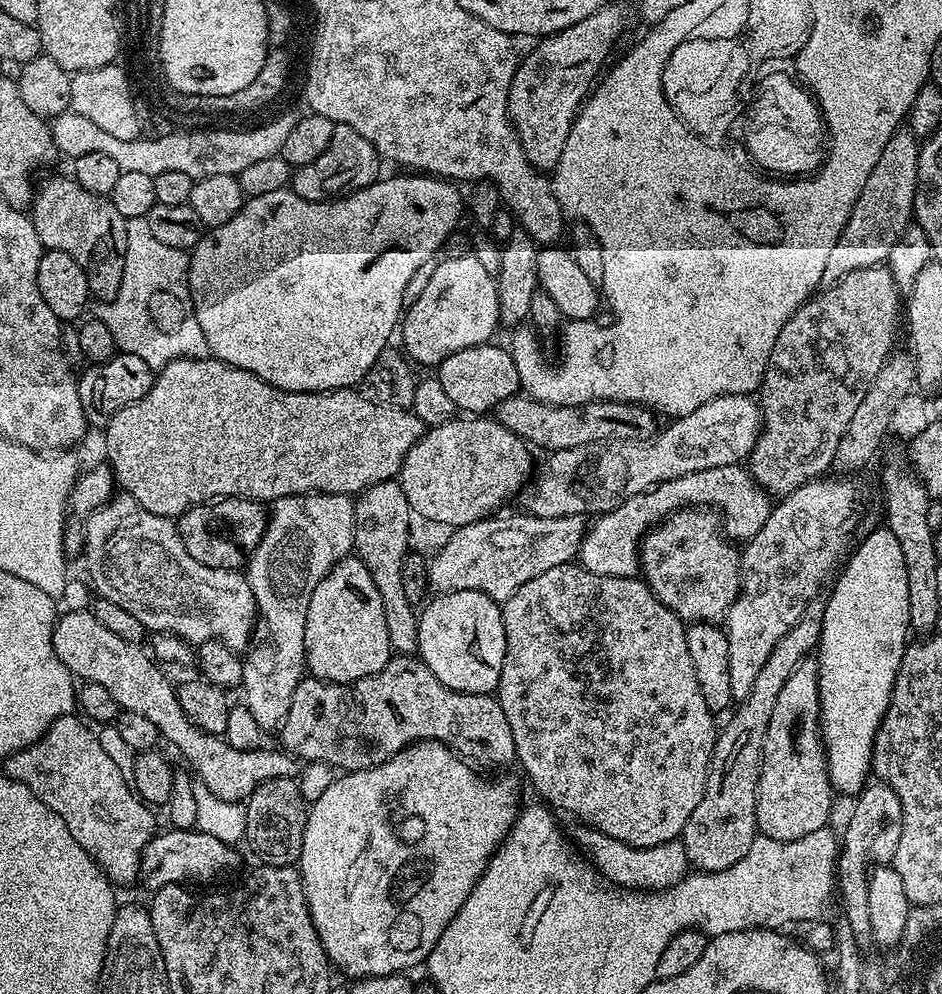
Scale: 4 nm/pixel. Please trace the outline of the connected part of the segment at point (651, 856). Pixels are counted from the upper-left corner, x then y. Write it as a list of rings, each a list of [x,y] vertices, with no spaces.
[[[580,826],[580,829],[576,832],[576,840],[575,843],[583,849],[587,859],[607,879],[611,880],[613,884],[623,886],[629,890],[663,890],[671,888],[672,885],[684,878],[686,869],[689,867],[688,855],[682,850],[664,852],[668,850],[631,848],[630,845],[610,838],[604,832],[600,832],[591,826]]]

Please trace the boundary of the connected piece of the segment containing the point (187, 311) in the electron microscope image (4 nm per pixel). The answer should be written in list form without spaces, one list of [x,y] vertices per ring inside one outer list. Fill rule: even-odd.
[[[139,216],[129,220],[126,226],[122,286],[118,286],[118,294],[114,299],[95,305],[95,319],[110,326],[110,334],[114,334],[117,349],[138,354],[138,358],[142,358],[142,362],[146,362],[146,366],[154,370],[164,368],[175,360],[203,360],[209,355],[206,334],[202,334],[202,326],[198,326],[198,314],[192,304],[192,292],[188,288],[189,259],[188,252],[174,250],[174,246],[158,242],[158,238],[150,234],[150,222],[147,218]]]

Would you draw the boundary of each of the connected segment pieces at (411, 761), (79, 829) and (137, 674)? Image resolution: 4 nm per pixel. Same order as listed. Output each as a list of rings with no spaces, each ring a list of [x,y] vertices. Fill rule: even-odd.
[[[419,740],[417,744],[403,748],[378,766],[341,775],[341,780],[340,777],[333,779],[332,784],[326,786],[322,798],[310,805],[298,867],[300,877],[304,880],[304,893],[312,921],[329,961],[339,971],[341,968],[346,975],[352,976],[351,978],[407,973],[407,968],[412,968],[415,964],[423,965],[427,961],[438,938],[442,938],[446,926],[450,926],[452,919],[462,910],[466,898],[470,898],[474,886],[483,878],[486,866],[492,861],[492,855],[499,850],[508,833],[515,828],[516,820],[522,811],[520,792],[510,777],[500,776],[497,780],[483,780],[475,770],[477,771],[471,763],[461,759],[447,744],[438,740]]]
[[[76,714],[58,718],[49,726],[46,734],[38,738],[38,742],[34,742],[29,748],[18,750],[3,761],[2,772],[34,790],[36,797],[46,802],[46,806],[50,806],[50,810],[54,810],[54,814],[58,814],[62,822],[66,822],[70,834],[74,834],[74,842],[78,842],[82,850],[90,853],[113,885],[132,884],[141,875],[140,858],[144,854],[144,848],[157,831],[156,820],[152,817],[153,809],[136,795],[133,785],[126,779],[126,773],[102,750],[97,733],[93,730],[91,732],[87,726],[89,727]]]
[[[65,611],[57,619],[56,628],[52,631],[52,645],[60,661],[72,671],[73,677],[84,682],[106,686],[110,698],[114,698],[114,702],[120,705],[123,711],[137,712],[145,718],[150,718],[151,722],[157,726],[159,735],[165,741],[168,739],[184,755],[185,762],[196,771],[195,779],[207,786],[210,792],[218,798],[237,802],[247,801],[259,784],[270,778],[278,778],[280,772],[296,772],[296,768],[301,765],[300,760],[292,764],[297,757],[287,751],[267,752],[264,746],[254,749],[235,749],[234,746],[228,744],[226,739],[203,732],[182,710],[177,685],[175,683],[172,685],[168,681],[167,674],[163,672],[165,669],[145,649],[144,653],[140,644],[131,644],[118,638],[118,634],[110,634],[110,630],[106,630],[106,626],[102,626],[102,622],[98,622],[98,618],[92,615],[91,611]]]

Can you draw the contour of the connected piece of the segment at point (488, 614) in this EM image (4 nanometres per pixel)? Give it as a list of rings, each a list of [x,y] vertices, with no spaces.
[[[478,590],[441,592],[423,605],[418,619],[416,652],[442,686],[466,694],[487,696],[495,693],[506,654],[504,613],[497,601]]]

